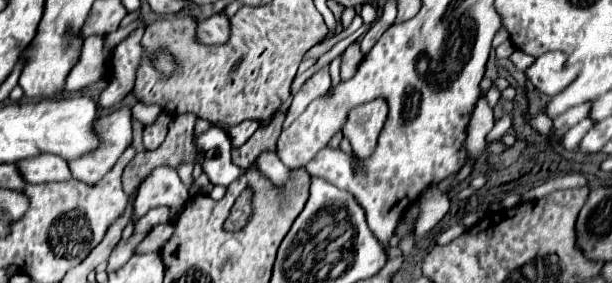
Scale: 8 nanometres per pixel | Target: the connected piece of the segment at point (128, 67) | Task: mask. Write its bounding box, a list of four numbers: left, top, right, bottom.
[99,27,143,109]

